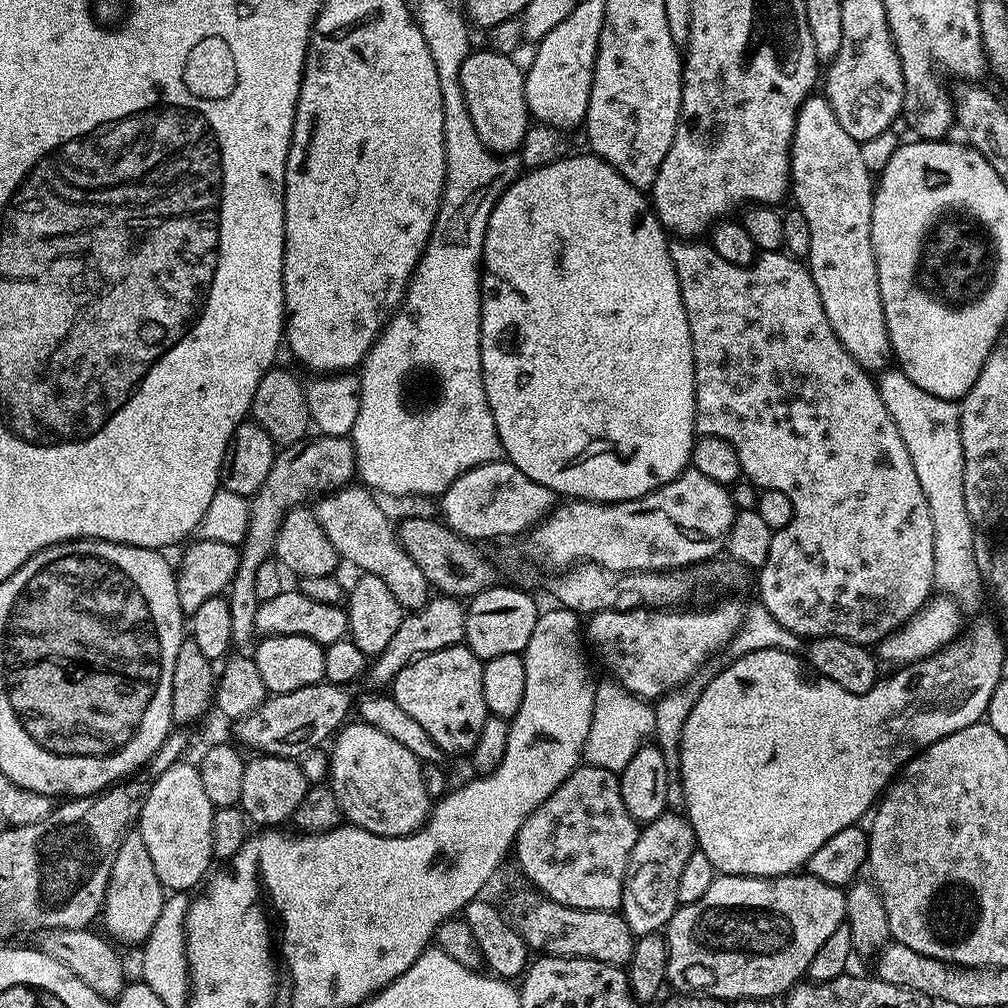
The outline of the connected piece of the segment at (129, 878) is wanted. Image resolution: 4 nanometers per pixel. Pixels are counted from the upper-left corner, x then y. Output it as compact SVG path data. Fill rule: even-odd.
M129 830L118 846L118 854L114 858L114 866L106 886L102 909L105 928L103 931L113 941L121 940L124 944L143 945L154 930L154 922L158 922L158 914L162 914L165 899L166 889L161 886L154 874L154 862L150 862L146 841L139 830Z

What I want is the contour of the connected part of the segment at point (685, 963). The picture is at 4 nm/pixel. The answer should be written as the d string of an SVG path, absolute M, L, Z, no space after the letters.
M793 874L791 876L725 876L717 875L714 882L710 882L710 890L698 898L693 904L681 904L676 912L668 919L666 925L666 939L668 941L668 978L677 993L694 996L713 996L719 1000L735 1002L737 1000L772 1000L776 996L783 997L792 991L797 984L805 979L810 962L814 962L814 954L818 954L822 942L838 930L838 926L845 923L846 898L845 889L836 888L833 884L822 882L810 874Z

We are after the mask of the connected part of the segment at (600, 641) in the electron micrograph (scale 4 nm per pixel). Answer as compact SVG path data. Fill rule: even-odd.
M720 600L713 608L680 611L684 610L631 608L628 612L593 612L589 619L592 621L586 624L586 640L596 647L611 679L641 700L655 702L693 679L715 652L727 649L742 626L746 608L736 600Z

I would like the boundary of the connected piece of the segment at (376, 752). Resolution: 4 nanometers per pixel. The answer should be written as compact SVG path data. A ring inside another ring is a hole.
M363 722L352 723L345 723L335 733L328 757L327 779L343 819L379 836L411 836L428 821L430 815L430 797L426 794L426 786L422 786L422 761L406 750L402 742L394 742L390 734L382 734L382 730L374 730L374 726Z

